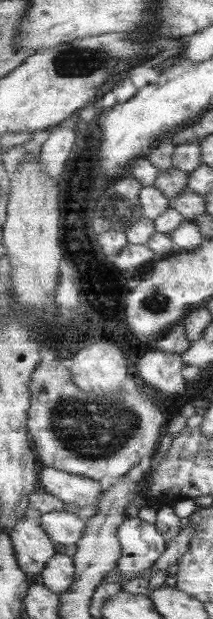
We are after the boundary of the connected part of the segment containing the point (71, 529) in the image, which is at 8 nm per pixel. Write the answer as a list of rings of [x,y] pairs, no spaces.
[[[65,510],[37,517],[56,543],[75,549],[85,537],[88,521],[84,522],[76,513]]]

